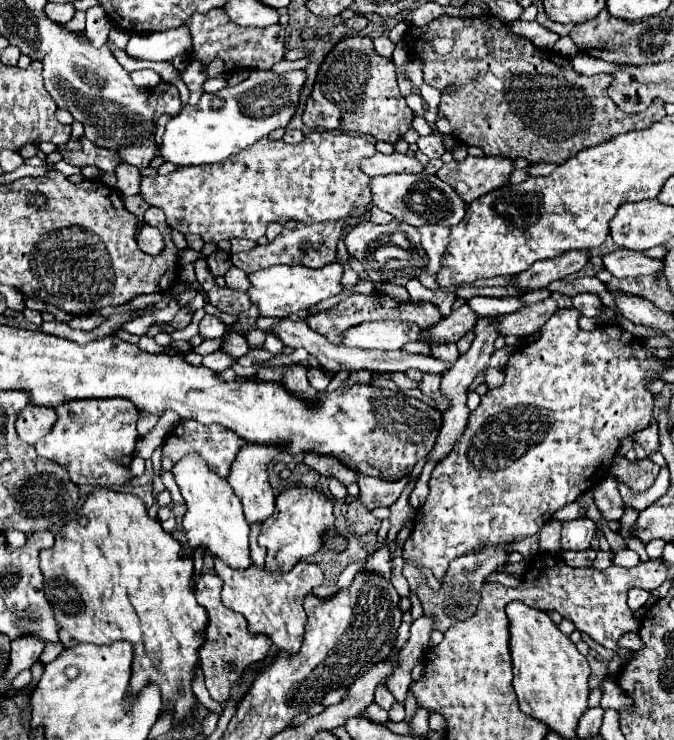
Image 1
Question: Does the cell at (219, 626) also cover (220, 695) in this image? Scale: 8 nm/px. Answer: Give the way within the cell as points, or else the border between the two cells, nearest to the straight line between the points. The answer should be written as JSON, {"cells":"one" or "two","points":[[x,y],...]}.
{"cells":"one","points":[[221,639],[218,673]]}

